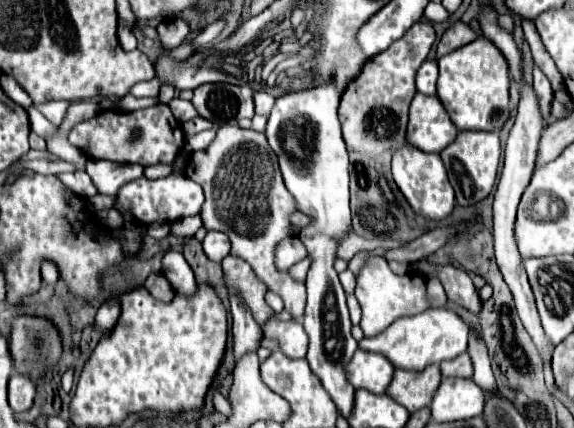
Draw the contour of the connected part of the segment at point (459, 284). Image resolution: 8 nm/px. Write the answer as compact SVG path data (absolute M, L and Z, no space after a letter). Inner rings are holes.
M431 261L415 263L411 269L413 269L413 273L421 273L427 279L437 277L441 281L441 285L445 287L447 299L451 303L459 303L461 307L469 309L475 315L479 313L479 309L481 309L479 293L473 287L471 277L463 269L457 269L453 265L435 265Z

